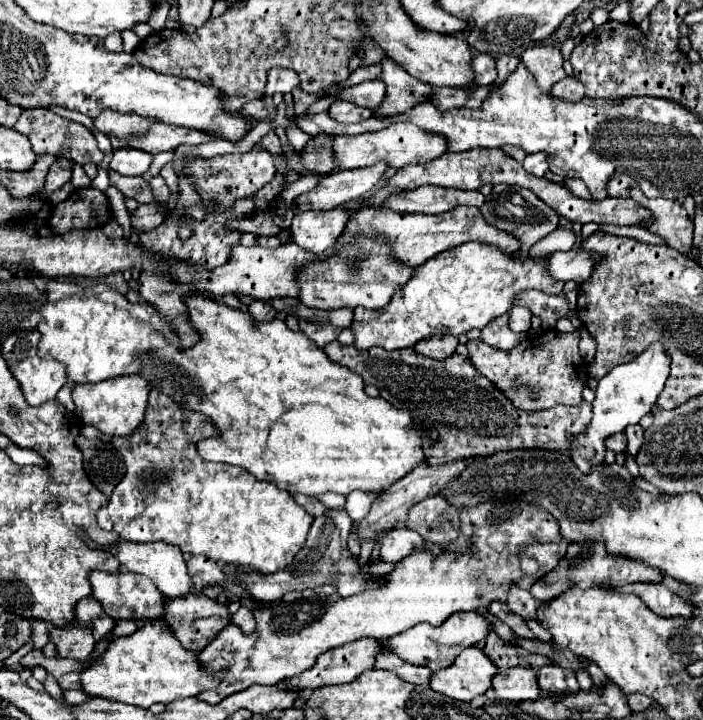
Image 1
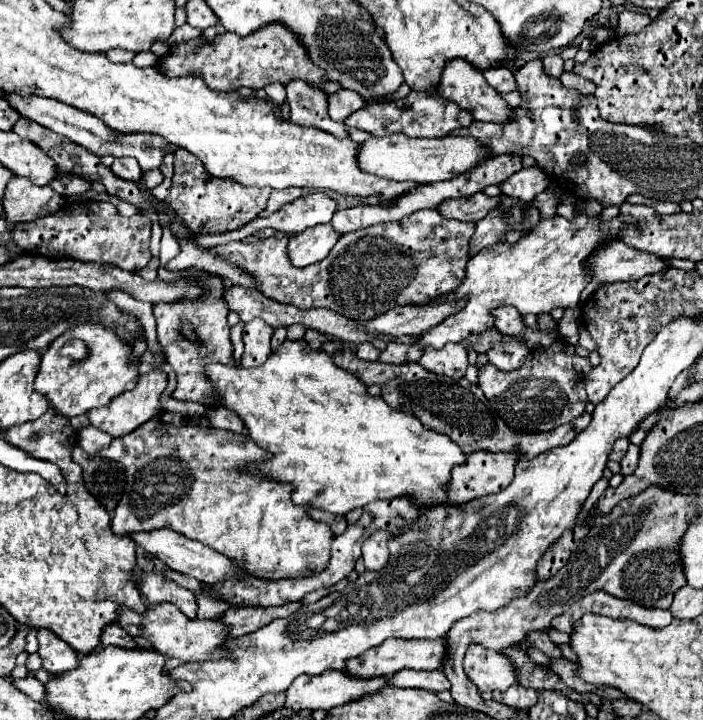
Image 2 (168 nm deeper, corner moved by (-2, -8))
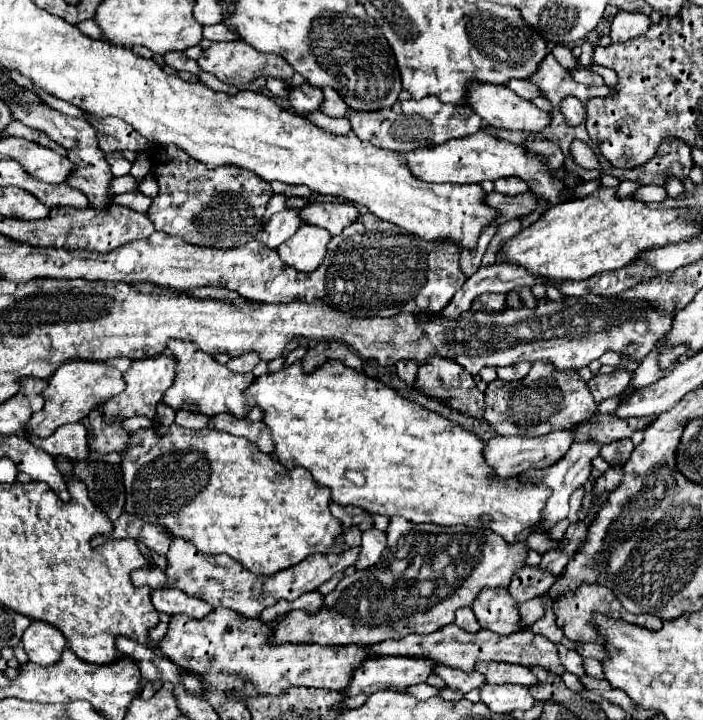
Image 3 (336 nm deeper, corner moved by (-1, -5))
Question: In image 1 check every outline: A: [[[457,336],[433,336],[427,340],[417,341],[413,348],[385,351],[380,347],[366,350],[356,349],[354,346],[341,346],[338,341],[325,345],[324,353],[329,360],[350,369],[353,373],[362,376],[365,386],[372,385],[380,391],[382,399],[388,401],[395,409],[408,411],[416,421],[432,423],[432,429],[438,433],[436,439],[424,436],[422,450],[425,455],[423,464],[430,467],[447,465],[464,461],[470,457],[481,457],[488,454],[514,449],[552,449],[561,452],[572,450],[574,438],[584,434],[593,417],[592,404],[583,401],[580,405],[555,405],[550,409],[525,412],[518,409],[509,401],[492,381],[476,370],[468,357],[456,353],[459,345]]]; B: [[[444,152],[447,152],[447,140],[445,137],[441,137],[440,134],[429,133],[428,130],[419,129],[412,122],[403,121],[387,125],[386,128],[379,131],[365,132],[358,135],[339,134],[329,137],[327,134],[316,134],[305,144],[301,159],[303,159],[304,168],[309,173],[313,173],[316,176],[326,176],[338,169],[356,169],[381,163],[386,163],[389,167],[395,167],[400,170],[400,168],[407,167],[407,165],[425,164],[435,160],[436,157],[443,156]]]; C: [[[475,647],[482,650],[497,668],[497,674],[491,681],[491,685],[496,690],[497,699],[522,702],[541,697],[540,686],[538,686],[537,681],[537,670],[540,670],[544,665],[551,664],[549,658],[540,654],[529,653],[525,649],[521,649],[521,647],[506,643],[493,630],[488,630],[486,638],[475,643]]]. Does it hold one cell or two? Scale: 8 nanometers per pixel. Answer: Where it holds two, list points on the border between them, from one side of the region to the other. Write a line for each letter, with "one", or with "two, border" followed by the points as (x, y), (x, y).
A: two, border (412, 348), (420, 354), (436, 359), (443, 359), (455, 352)
B: two, border (330, 137), (331, 155), (338, 168)
C: two, border (536, 670), (531, 667), (517, 665), (506, 667), (497, 672)

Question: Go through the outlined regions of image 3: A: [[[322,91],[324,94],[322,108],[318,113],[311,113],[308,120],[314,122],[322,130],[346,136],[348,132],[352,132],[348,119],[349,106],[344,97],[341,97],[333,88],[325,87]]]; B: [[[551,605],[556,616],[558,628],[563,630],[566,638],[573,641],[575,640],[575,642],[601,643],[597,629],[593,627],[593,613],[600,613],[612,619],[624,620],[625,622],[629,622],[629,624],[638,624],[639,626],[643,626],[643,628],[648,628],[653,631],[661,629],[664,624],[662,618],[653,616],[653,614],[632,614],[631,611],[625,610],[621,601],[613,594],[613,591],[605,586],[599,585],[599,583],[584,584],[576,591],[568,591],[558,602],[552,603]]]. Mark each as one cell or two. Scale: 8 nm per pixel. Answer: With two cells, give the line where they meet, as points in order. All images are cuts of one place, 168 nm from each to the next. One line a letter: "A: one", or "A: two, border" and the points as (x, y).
A: two, border (320, 111), (331, 117), (347, 117)
B: one

